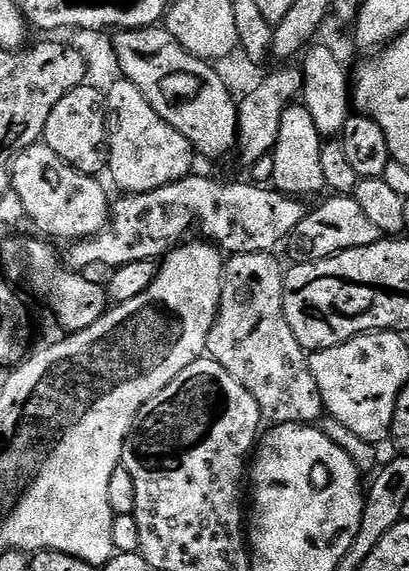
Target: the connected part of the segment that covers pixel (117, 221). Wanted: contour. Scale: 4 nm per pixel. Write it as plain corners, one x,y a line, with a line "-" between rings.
191,175
176,183
156,187
156,191
127,193
119,196
119,201
117,198
110,210
109,223
96,236
73,242
67,248
70,250
64,253
65,264
75,271
90,271
86,269
92,268
93,265
107,265
107,270
113,271
137,261
161,259
191,236
189,233
193,231
194,225
198,225
199,231
203,233
199,234
207,242
217,245
226,255
268,253
277,250
277,245
279,248
290,233
296,231
296,223
300,223
300,219
306,217
307,202
297,197
289,197
273,187
259,187
243,181
234,181
231,185
225,185
224,182
213,181
210,177

